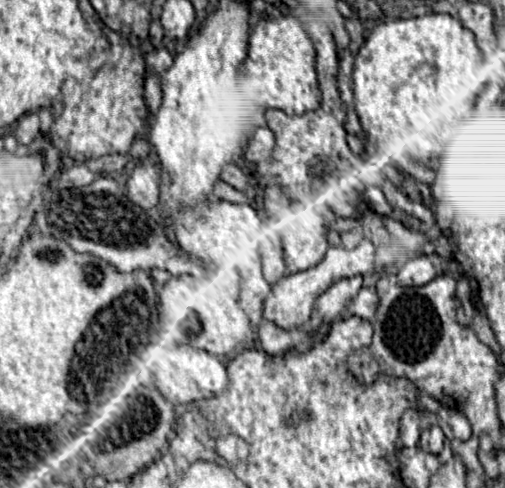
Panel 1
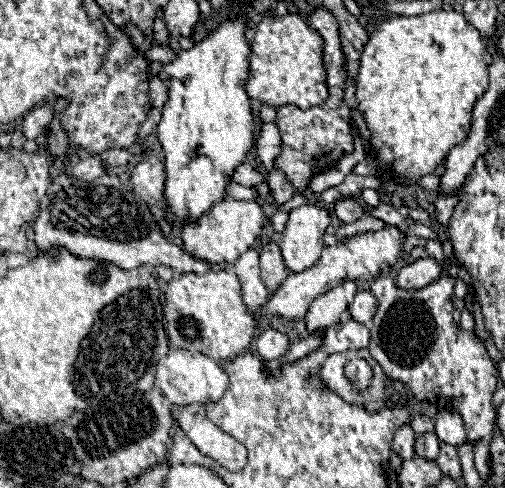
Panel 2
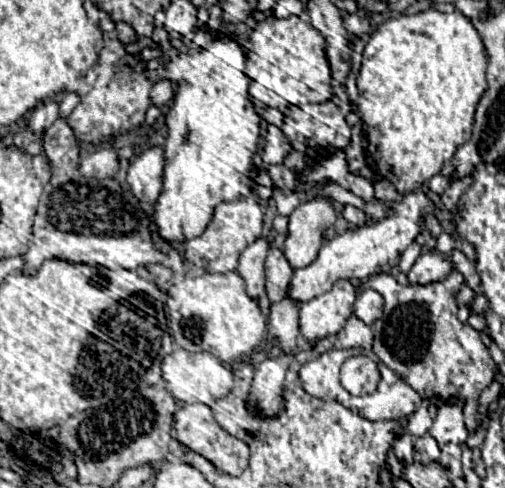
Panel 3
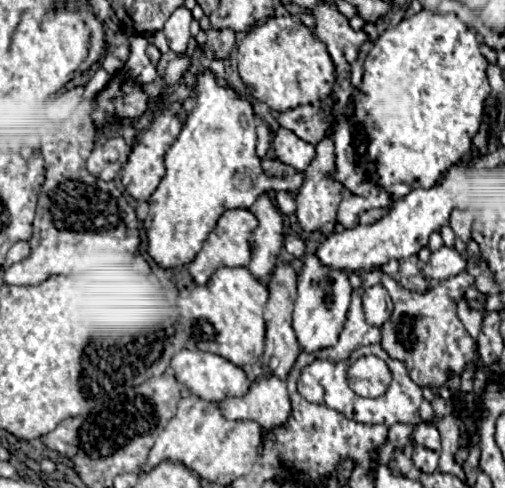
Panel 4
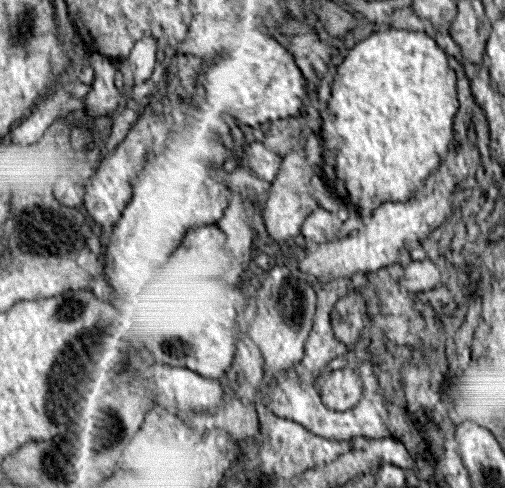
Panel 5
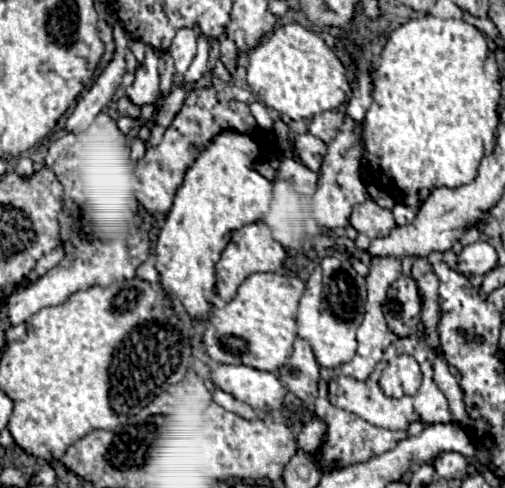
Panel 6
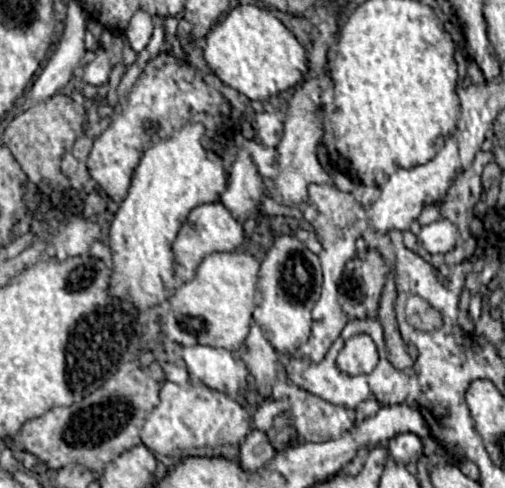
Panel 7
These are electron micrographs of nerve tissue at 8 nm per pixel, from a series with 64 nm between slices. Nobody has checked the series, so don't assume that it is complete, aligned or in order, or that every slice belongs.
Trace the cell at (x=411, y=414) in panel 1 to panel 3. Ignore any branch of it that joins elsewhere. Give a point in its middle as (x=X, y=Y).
(x=404, y=446)

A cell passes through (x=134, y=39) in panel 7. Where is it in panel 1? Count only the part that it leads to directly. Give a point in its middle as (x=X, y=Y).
(x=179, y=13)

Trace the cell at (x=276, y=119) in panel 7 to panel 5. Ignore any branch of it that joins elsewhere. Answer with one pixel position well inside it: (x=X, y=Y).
(x=264, y=163)

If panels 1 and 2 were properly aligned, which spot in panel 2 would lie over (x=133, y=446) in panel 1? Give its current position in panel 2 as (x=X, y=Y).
(x=129, y=450)

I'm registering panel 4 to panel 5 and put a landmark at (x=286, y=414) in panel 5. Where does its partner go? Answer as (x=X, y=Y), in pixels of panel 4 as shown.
(x=319, y=400)

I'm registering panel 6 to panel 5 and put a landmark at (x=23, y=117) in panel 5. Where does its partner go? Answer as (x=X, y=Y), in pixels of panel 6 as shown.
(x=68, y=109)

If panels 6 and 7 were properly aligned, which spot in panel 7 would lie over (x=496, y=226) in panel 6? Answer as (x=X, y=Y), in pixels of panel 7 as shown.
(x=452, y=206)

